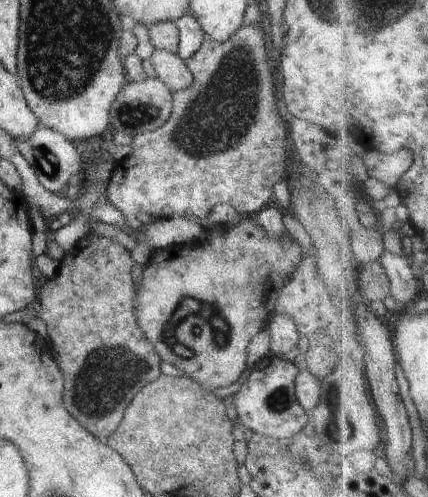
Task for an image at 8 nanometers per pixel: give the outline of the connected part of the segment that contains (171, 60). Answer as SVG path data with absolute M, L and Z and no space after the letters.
M155 50L149 59L160 81L174 93L188 89L194 83L185 61L166 50Z

